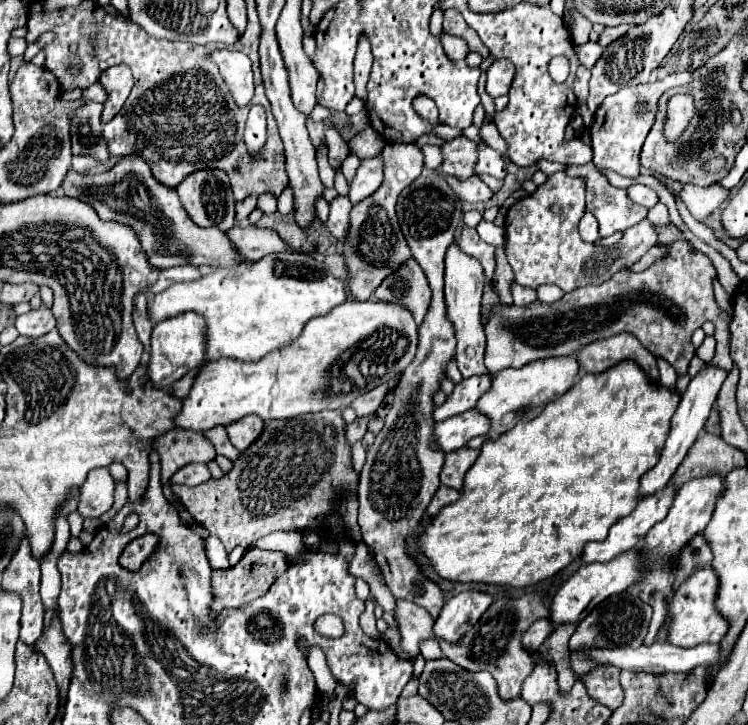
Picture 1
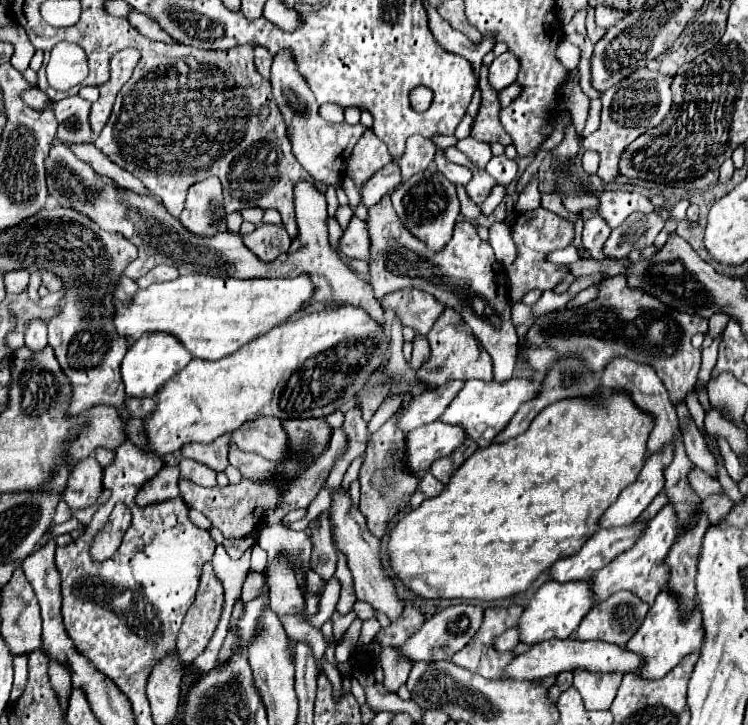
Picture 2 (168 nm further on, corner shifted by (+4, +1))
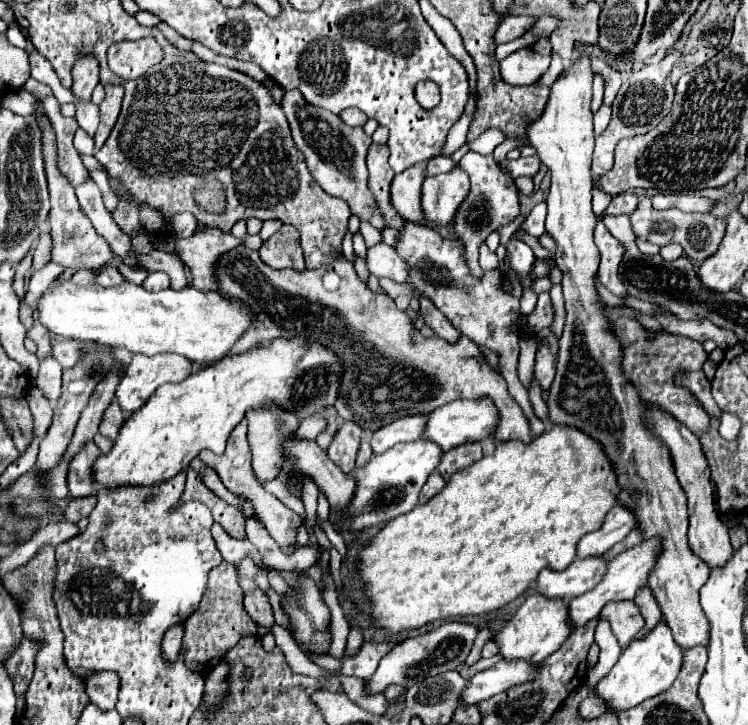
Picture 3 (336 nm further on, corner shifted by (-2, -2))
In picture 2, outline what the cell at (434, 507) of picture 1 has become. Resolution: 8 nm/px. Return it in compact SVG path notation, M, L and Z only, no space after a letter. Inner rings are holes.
M424 473L422 479L420 479L420 485L418 485L416 493L414 493L414 497L410 499L410 505L418 507L422 501L438 497L442 493L442 489L444 489L444 485L436 477L432 477L430 473Z

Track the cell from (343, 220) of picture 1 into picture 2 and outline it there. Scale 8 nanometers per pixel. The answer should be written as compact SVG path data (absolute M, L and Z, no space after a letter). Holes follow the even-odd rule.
M352 217L348 227L342 233L340 251L346 257L356 257L356 259L364 259L366 261L368 247L370 247L370 237L368 237L364 221L360 221L358 217Z

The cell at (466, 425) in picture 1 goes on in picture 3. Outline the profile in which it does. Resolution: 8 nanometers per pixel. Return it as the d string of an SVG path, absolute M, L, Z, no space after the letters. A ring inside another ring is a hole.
M418 438L416 442L396 444L388 452L374 454L364 468L354 468L350 476L356 482L356 492L346 506L330 508L328 520L332 522L338 534L342 532L360 532L364 528L388 522L400 514L410 512L418 504L420 488L426 478L434 472L442 458L442 450L434 442Z

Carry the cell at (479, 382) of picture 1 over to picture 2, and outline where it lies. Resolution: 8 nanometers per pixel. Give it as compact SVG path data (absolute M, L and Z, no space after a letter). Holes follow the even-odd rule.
M448 381L438 389L430 389L420 395L414 395L408 409L400 417L400 423L398 423L400 429L412 431L416 427L438 421L440 415L446 411L446 405L450 405L452 397L458 395L458 389L462 389L462 385L464 381Z

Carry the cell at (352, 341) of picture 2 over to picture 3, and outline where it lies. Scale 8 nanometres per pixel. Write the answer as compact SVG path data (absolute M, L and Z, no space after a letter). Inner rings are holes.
M302 338L294 340L274 340L268 346L256 346L250 348L244 354L224 358L212 366L200 368L192 372L186 380L180 384L162 384L150 398L140 412L130 414L108 454L100 454L96 462L92 464L92 476L94 482L102 488L122 488L122 486L152 486L160 484L164 480L170 480L200 454L200 450L208 448L214 454L224 452L226 440L234 426L244 418L246 410L258 408L258 406L270 406L278 404L280 408L294 412L298 418L308 418L314 414L320 414L324 410L330 410L336 402L338 386L340 386L340 372L342 362L336 358L336 354L328 352L320 344L308 344L302 348L302 342L308 344Z

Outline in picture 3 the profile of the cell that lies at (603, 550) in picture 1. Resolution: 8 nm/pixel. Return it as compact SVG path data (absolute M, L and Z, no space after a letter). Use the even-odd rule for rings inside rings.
M602 556L574 560L570 568L556 572L544 568L536 578L536 592L546 598L572 600L588 590L592 590L606 572L606 560Z

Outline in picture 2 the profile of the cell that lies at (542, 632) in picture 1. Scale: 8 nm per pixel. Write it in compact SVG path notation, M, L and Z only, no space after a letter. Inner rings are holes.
M514 627L514 629L508 629L506 633L502 633L500 637L494 639L494 647L496 647L498 651L512 651L518 643L520 643L520 641L518 641L518 629L516 629L516 627Z

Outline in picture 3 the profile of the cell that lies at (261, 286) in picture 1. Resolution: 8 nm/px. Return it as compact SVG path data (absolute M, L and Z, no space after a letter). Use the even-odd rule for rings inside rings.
M54 280L36 302L36 310L38 310L40 324L48 332L64 338L104 344L112 348L126 348L132 354L144 354L144 356L174 352L188 360L208 362L208 364L214 364L216 360L220 360L232 348L232 344L246 332L246 328L252 324L252 318L254 318L254 312L238 298L226 300L216 292L200 292L192 286L186 286L184 290L178 290L178 292L172 288L166 288L162 292L148 292L142 286L136 286L128 280L110 288L104 288L100 284L76 286L70 280L66 282Z

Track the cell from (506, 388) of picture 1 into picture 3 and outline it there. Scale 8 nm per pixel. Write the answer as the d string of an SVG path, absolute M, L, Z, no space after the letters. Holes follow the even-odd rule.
M454 400L450 404L436 408L428 416L422 436L426 440L436 442L442 448L442 452L448 452L454 446L490 438L492 430L496 428L496 422L498 422L498 412L496 412L496 406L492 404L492 400Z

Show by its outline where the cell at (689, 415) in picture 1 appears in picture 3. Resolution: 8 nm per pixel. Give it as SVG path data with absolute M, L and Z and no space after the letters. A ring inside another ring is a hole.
M614 506L610 508L610 512L606 514L602 526L590 534L586 534L578 546L576 546L576 556L584 558L584 556L598 556L604 554L608 548L612 548L616 542L624 540L630 530L636 526L636 520L632 516L632 512L624 506Z

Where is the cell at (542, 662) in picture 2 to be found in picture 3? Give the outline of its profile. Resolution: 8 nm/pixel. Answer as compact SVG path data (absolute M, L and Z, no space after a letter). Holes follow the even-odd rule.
M512 660L512 662L498 662L488 670L482 670L474 674L460 694L460 704L458 706L472 706L482 700L488 700L514 684L522 684L528 678L532 678L536 672L534 664L528 664L524 660Z

